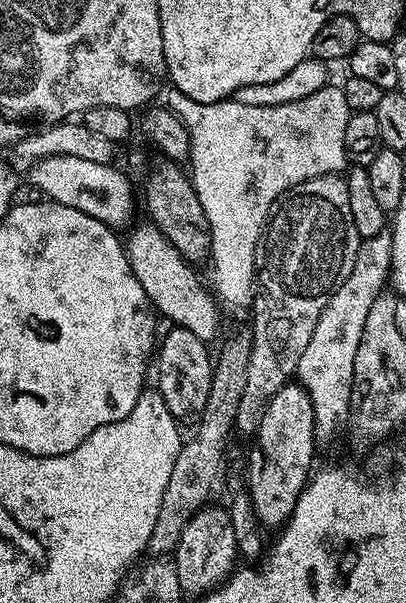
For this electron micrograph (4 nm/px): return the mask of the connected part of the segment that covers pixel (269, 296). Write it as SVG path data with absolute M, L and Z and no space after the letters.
M328 173L323 177L310 178L287 190L273 205L263 225L256 255L255 297L250 306L252 350L250 363L246 367L246 387L238 399L237 434L255 434L270 399L274 399L274 395L278 395L278 391L282 391L282 387L297 376L296 368L306 347L310 347L310 335L314 335L318 319L324 316L324 310L329 308L342 283L346 283L346 275L354 271L354 259L361 240L358 227L354 227L354 219L350 215L348 182L343 176Z

